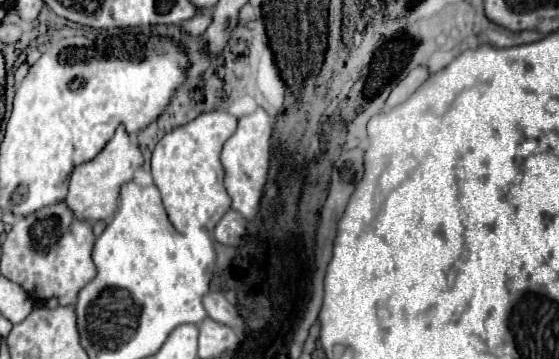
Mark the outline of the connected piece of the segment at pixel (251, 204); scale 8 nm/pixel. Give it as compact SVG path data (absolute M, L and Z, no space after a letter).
M258 108L256 112L242 116L238 120L238 130L226 140L222 150L222 164L226 170L226 190L232 198L232 208L238 210L246 220L252 220L252 216L256 216L262 188L266 184L270 166L270 136L272 136L272 120L266 114L266 110Z

